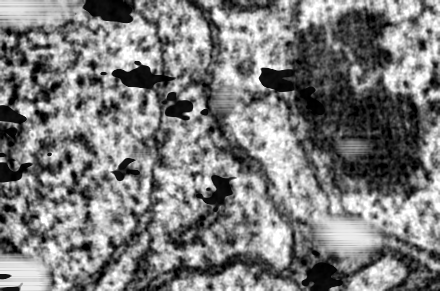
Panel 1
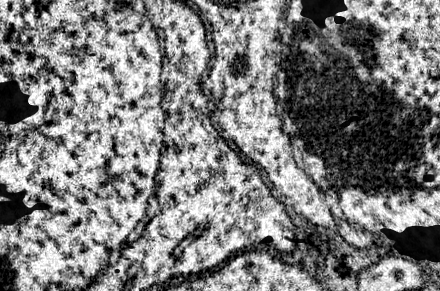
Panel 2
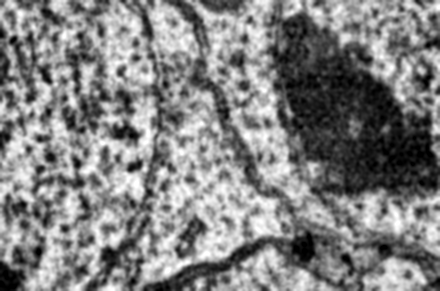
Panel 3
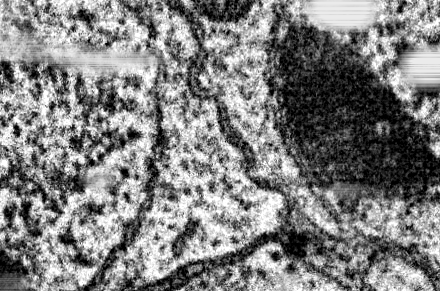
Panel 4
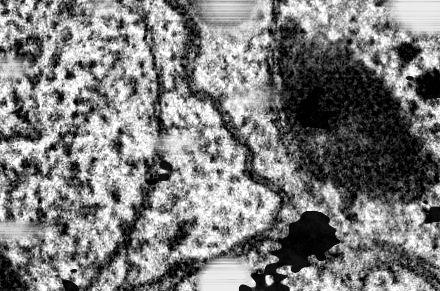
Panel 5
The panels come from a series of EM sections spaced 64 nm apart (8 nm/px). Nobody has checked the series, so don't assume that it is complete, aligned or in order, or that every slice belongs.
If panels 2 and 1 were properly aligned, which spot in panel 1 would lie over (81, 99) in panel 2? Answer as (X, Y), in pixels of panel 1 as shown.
(72, 93)

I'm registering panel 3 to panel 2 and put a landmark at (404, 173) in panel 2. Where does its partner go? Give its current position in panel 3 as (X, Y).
(419, 171)

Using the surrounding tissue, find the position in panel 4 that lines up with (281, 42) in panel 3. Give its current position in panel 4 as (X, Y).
(285, 47)

